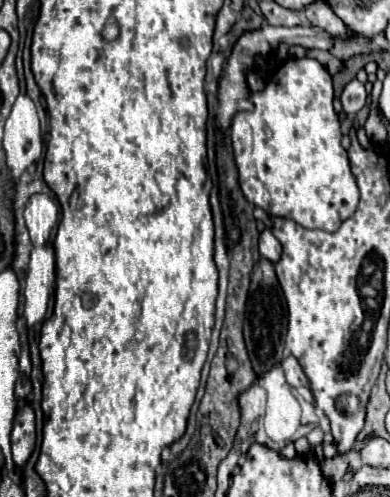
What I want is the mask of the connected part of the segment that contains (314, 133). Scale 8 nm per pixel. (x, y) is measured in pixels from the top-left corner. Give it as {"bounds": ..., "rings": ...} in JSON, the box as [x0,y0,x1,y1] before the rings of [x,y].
{"bounds":[232,58,358,232],"rings":[[[292,58],[288,60],[268,82],[266,90],[266,122],[270,126],[250,126],[254,130],[266,130],[266,146],[262,146],[262,158],[258,162],[246,162],[246,146],[232,146],[240,176],[240,188],[248,202],[264,208],[268,214],[292,218],[304,228],[322,228],[334,232],[358,204],[358,188],[348,168],[348,154],[340,146],[340,122],[332,108],[332,76],[316,58]]]}

